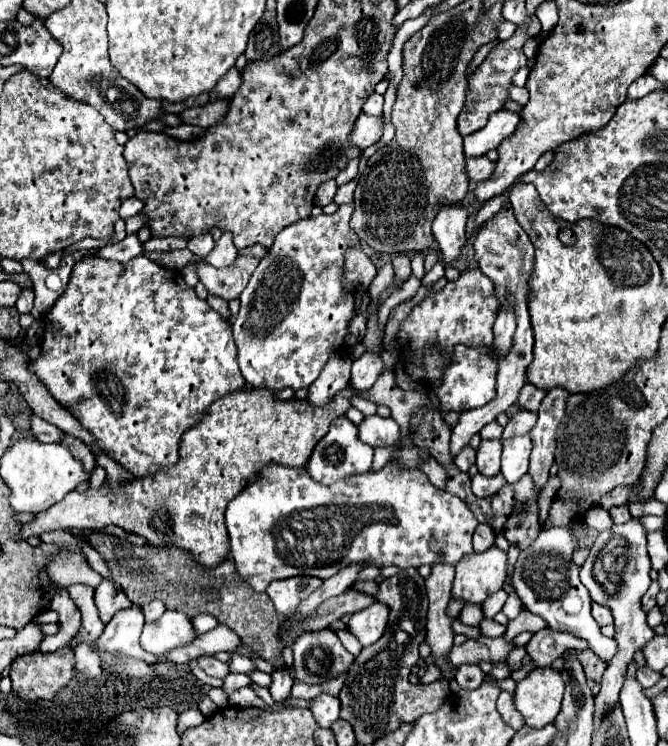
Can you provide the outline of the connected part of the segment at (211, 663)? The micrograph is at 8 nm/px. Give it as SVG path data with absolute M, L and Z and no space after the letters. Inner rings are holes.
M204 655L204 657L198 657L196 663L198 663L198 667L204 669L206 675L210 675L210 677L218 677L218 679L222 679L222 677L226 677L226 675L230 673L230 671L228 671L228 663L218 661L216 657L208 657L208 655Z

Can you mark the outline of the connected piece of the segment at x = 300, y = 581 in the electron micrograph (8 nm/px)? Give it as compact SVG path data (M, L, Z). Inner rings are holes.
M290 577L272 581L266 589L268 597L272 599L276 611L280 615L290 615L300 605L302 599L306 599L314 589L318 589L322 581L318 577Z

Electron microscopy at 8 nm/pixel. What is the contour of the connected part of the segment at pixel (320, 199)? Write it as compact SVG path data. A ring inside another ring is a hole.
M326 181L324 185L320 185L320 189L318 189L318 193L316 193L316 205L320 205L320 207L328 205L328 203L334 199L336 189L338 189L336 181Z

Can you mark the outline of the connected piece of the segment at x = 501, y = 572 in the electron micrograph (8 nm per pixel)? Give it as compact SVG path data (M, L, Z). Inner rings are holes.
M492 545L484 553L468 553L464 561L456 563L456 577L452 583L452 595L466 603L482 603L488 595L502 589L508 577L506 551Z

